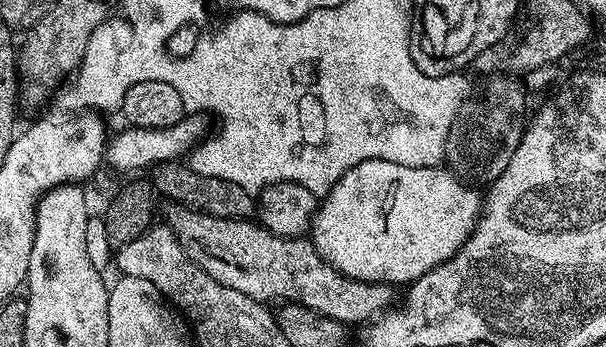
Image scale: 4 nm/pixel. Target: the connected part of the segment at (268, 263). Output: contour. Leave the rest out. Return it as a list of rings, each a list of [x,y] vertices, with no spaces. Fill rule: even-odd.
[[[169,205],[165,211],[164,222],[175,233],[187,257],[191,257],[191,261],[195,261],[195,265],[199,265],[203,273],[215,277],[215,281],[219,281],[219,285],[227,285],[227,289],[239,289],[239,293],[251,297],[257,303],[298,303],[307,309],[315,309],[315,313],[323,313],[323,317],[331,317],[346,325],[364,325],[394,306],[394,288],[390,284],[368,283],[339,273],[317,252],[315,245],[308,238],[284,239],[262,227],[260,222],[249,219],[220,219],[184,205]]]

